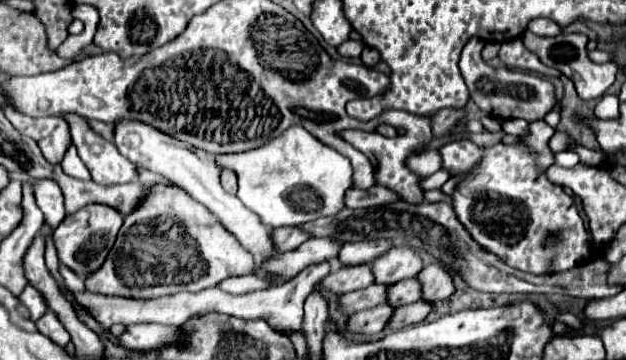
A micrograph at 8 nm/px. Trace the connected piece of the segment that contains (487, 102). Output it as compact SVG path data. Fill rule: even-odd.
M471 39L463 47L461 61L459 61L461 75L469 87L471 99L477 103L479 109L495 117L503 117L503 119L521 117L531 123L531 121L543 119L543 115L555 107L557 97L555 97L553 85L547 79L531 75L531 73L523 73L523 71L511 71L507 67L491 67L481 59L481 49L483 49L483 41Z

